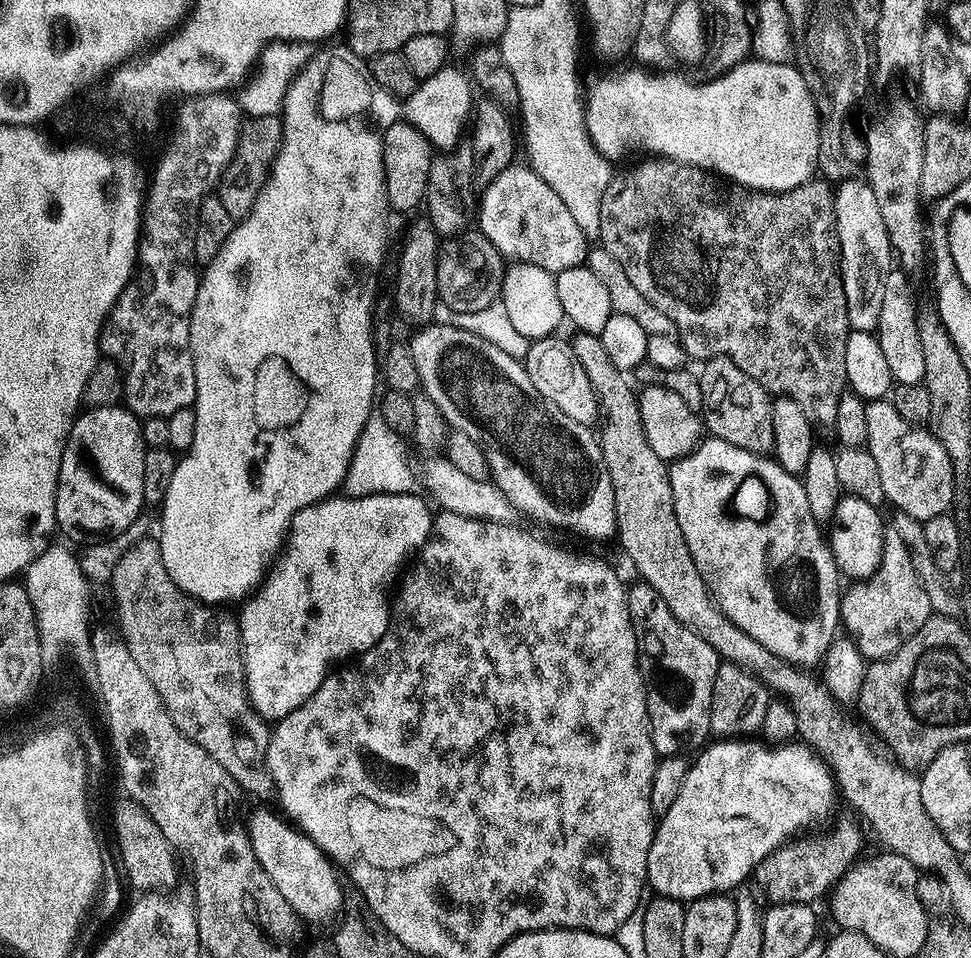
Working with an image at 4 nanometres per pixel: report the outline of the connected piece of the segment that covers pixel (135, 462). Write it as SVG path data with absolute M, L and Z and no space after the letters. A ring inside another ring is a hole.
M126 406L89 407L81 411L68 428L62 466L58 482L54 486L54 524L58 532L65 536L65 541L73 540L68 542L80 546L88 541L95 542L101 538L117 536L142 515L145 507L142 494L142 458L145 444L140 428L141 421L141 417L136 416Z

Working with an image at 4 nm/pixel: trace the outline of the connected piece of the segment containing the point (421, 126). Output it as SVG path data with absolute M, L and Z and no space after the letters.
M455 66L438 70L438 74L419 81L416 89L403 101L403 119L417 128L432 144L433 149L451 150L457 147L461 143L460 135L464 128L466 132L466 125L474 107L474 88L469 77L461 72Z

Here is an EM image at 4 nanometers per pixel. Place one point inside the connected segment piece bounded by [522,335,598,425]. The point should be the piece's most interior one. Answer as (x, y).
(557, 377)

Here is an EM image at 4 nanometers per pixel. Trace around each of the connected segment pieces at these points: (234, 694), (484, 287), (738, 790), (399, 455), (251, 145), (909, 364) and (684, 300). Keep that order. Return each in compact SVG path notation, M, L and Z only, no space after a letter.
M156 538L140 540L130 550L126 550L126 554L122 554L118 566L114 566L114 574L110 581L110 587L112 587L112 596L116 599L116 614L120 618L118 630L123 636L124 641L128 643L128 649L134 658L134 662L138 662L138 666L142 666L142 674L146 674L146 678L150 678L154 690L158 690L158 694L162 698L166 710L172 715L174 726L178 726L178 730L182 734L186 734L186 738L190 738L195 744L202 746L202 750L206 750L206 754L210 754L210 758L214 758L214 762L218 762L218 766L225 768L230 774L230 778L234 778L234 782L247 795L249 792L250 795L257 796L260 799L257 801L260 802L268 802L268 799L273 799L274 785L272 783L272 775L268 772L270 724L269 721L256 712L256 709L252 706L252 701L248 699L248 682L244 679L244 650L240 647L239 623L233 617L231 620L230 617L224 616L220 620L220 628L215 628L212 625L213 609L209 605L201 604L199 600L195 600L192 596L187 596L170 578L170 574L166 574L166 566L162 562L160 541Z
M465 230L458 236L445 239L438 254L436 294L439 303L450 306L455 312L482 310L498 299L505 271L506 260L479 230Z
M756 738L717 739L715 741L717 744L709 743L699 753L701 756L696 761L693 759L689 763L688 773L682 782L682 790L678 794L678 799L674 802L674 806L670 806L670 810L666 810L664 816L659 817L658 823L655 825L652 833L652 845L650 846L650 854L648 855L647 887L655 895L669 896L681 902L691 902L703 896L728 894L733 890L739 889L743 885L740 883L747 876L749 879L755 873L756 867L762 862L762 858L766 858L771 852L776 851L776 849L784 847L785 844L789 843L795 837L792 836L795 832L800 832L803 828L808 828L811 824L818 823L831 810L832 803L838 800L838 785L833 777L832 769L824 763L816 749L809 747L803 742L780 742L773 746L768 742L759 744L758 741L752 739Z
M373 414L368 419L358 442L354 446L352 461L342 485L343 491L349 497L382 496L385 494L407 496L417 491L418 472L417 469L416 472L412 469L412 464L408 461L409 445L404 442L397 442L397 440L396 433L388 431L386 422L379 414Z
M279 115L254 116L241 123L240 137L238 146L234 150L234 158L221 174L218 185L218 195L222 206L226 206L233 222L245 220L251 214L262 186L268 181L268 174L272 171L272 164L276 160L283 141L284 121Z
M893 266L886 274L886 286L882 290L882 310L878 313L876 341L882 346L882 354L890 366L890 374L897 384L922 384L926 374L926 361L922 355L922 320L916 317L916 302L912 298L912 284L907 272Z
M644 158L641 160L644 160L641 164L636 164L633 168L626 169L625 172L617 171L613 175L610 186L606 186L606 194L602 194L602 222L600 223L599 243L619 262L622 270L626 270L626 278L630 278L630 282L634 282L638 294L642 294L642 298L646 298L654 306L658 306L658 310L662 310L662 314L666 314L666 318L670 318L673 329L678 333L678 339L684 346L685 357L692 359L693 356L697 362L703 362L724 356L726 359L732 360L734 366L738 366L738 370L746 370L746 374L750 374L750 378L754 378L754 382L761 384L773 397L788 396L798 402L798 406L802 406L802 410L806 410L806 418L810 418L813 425L835 425L836 415L838 414L838 398L842 398L842 394L848 388L848 379L846 378L846 338L850 329L848 327L848 315L846 314L844 283L840 277L840 243L836 237L836 215L834 214L834 204L832 202L834 195L833 185L827 179L813 178L789 192L754 192L752 189L743 186L729 186L727 183L717 179L713 173L706 172L703 168L695 168L689 164L675 164L672 160L663 158Z

